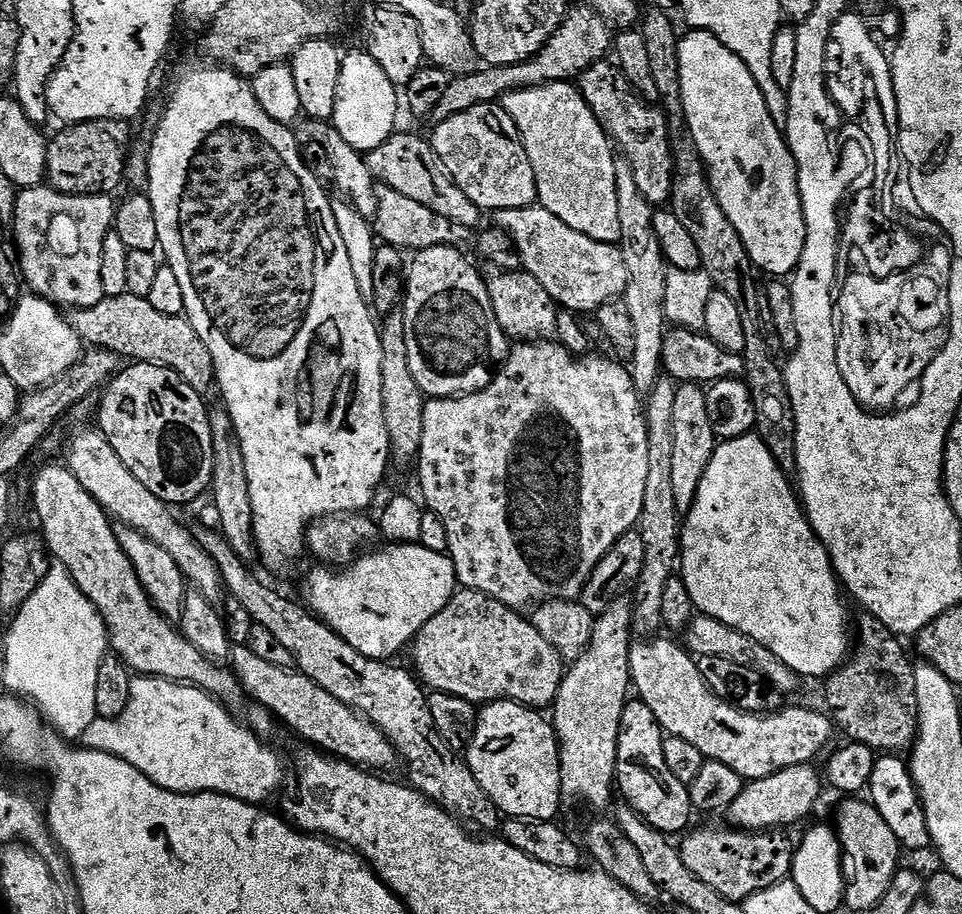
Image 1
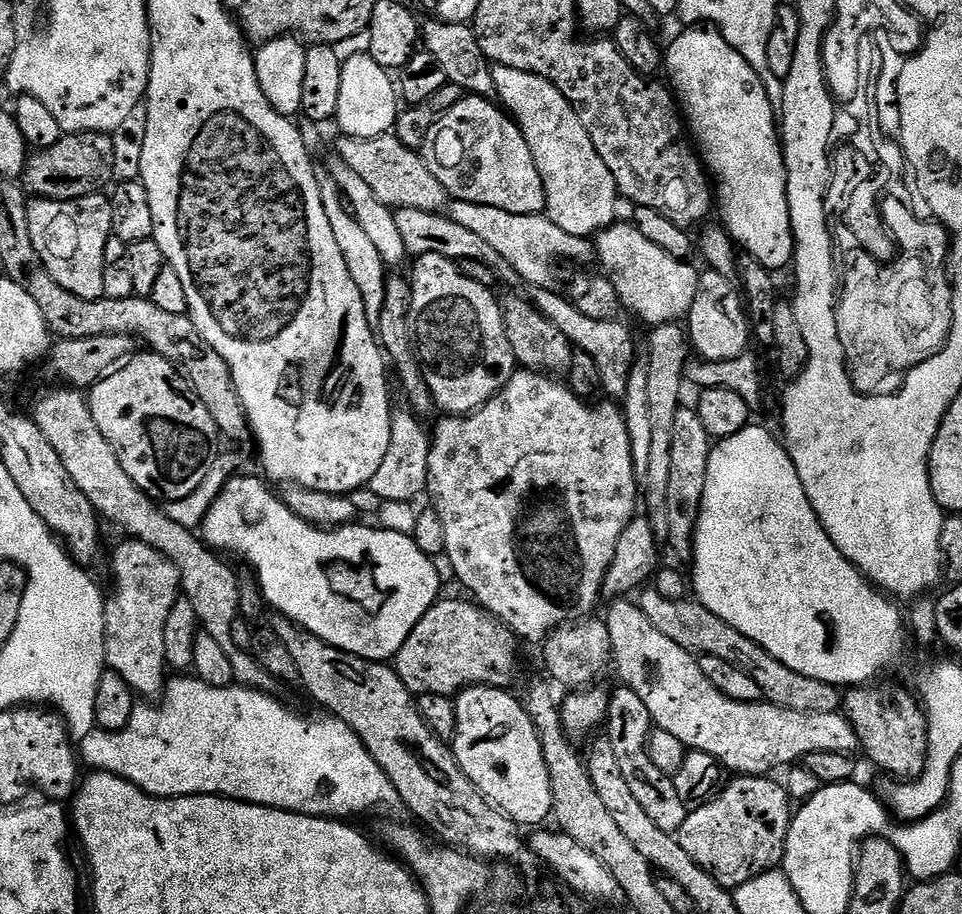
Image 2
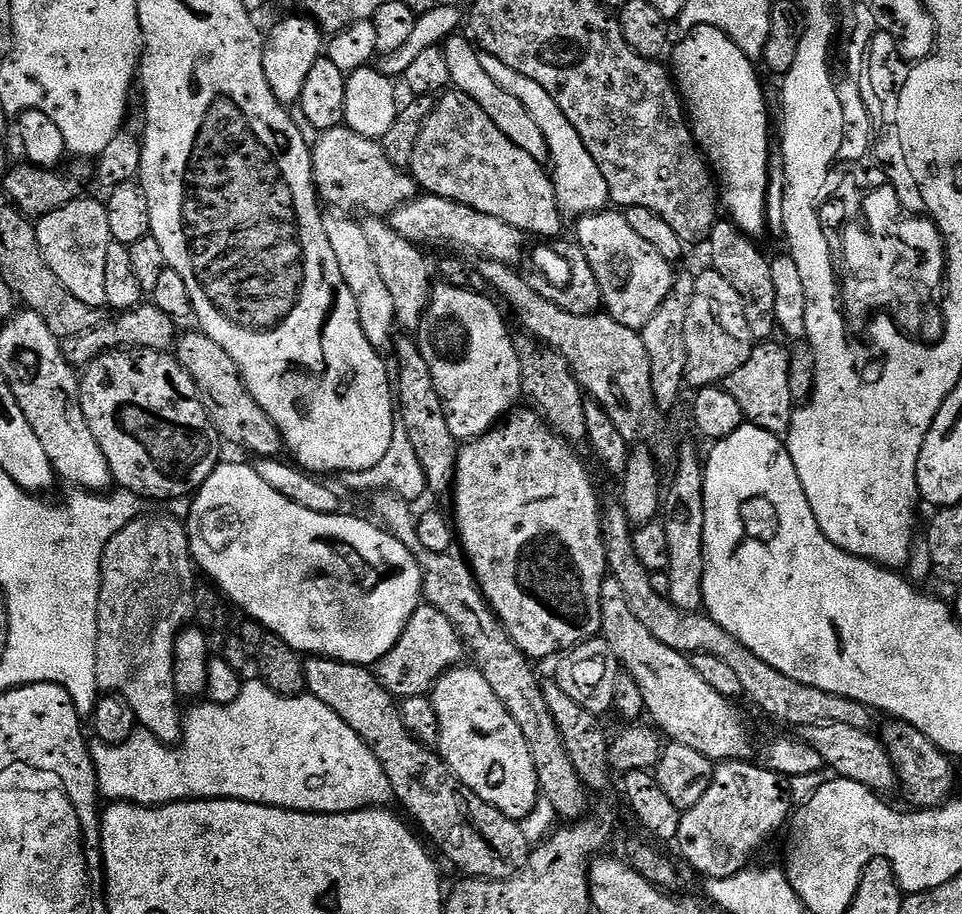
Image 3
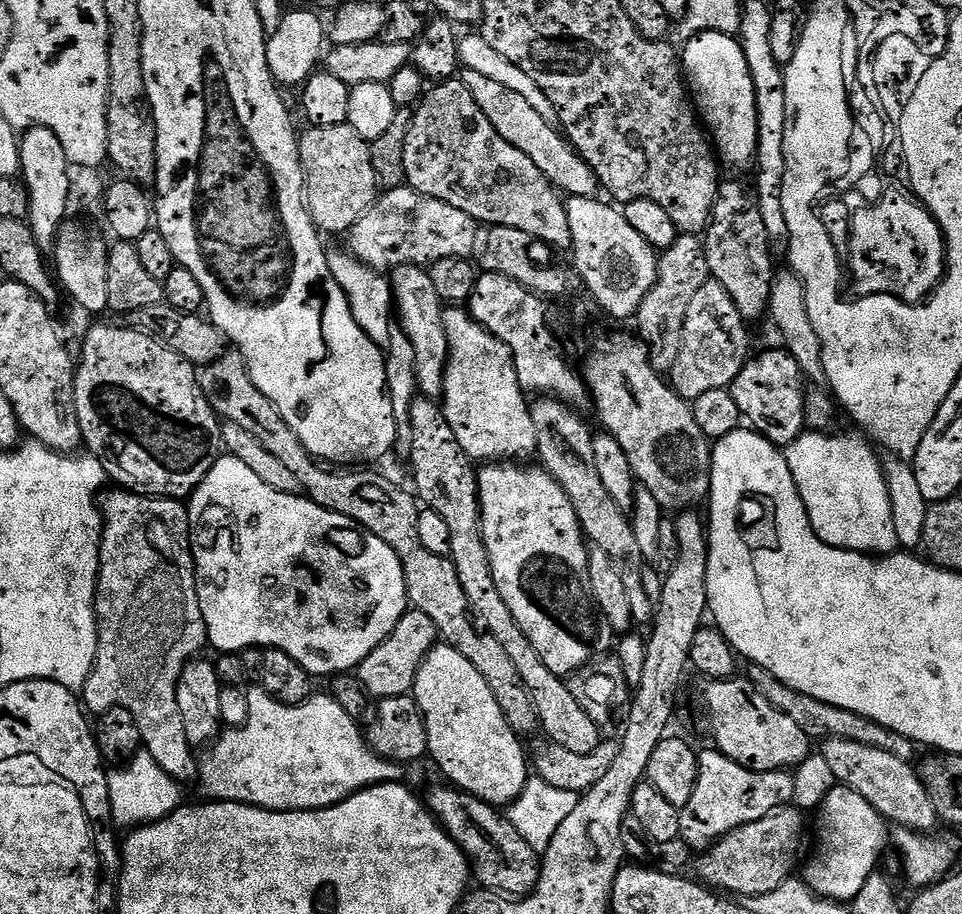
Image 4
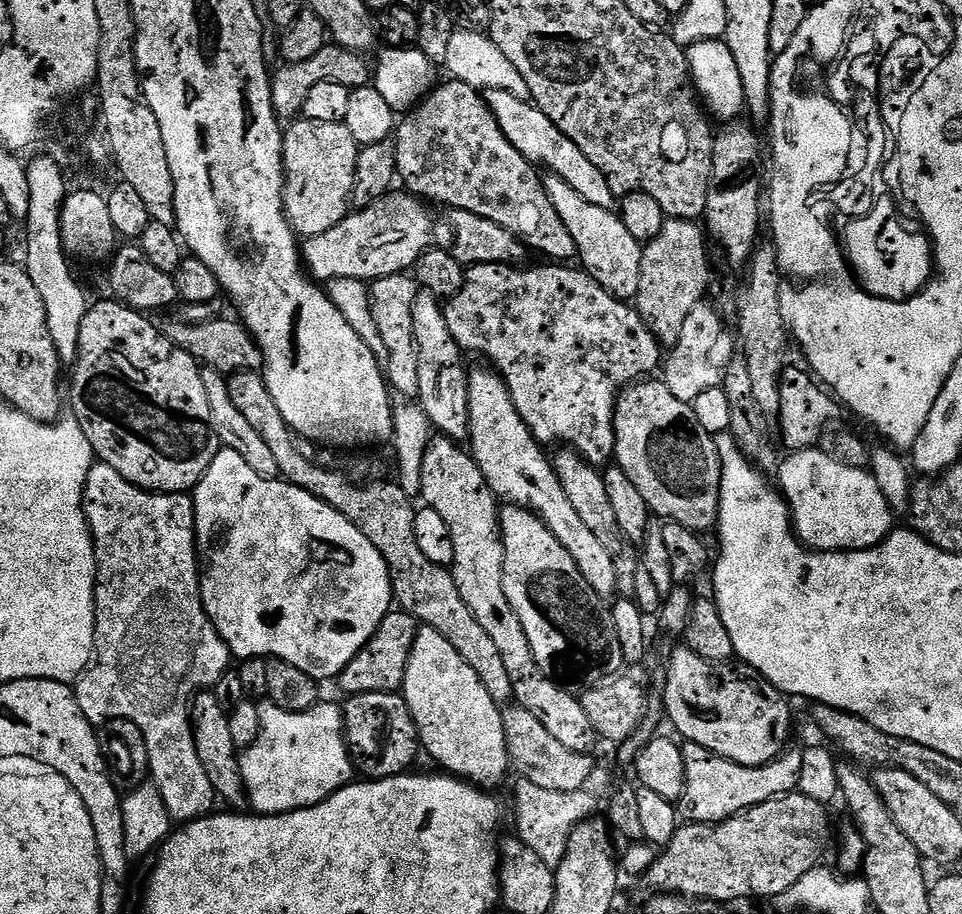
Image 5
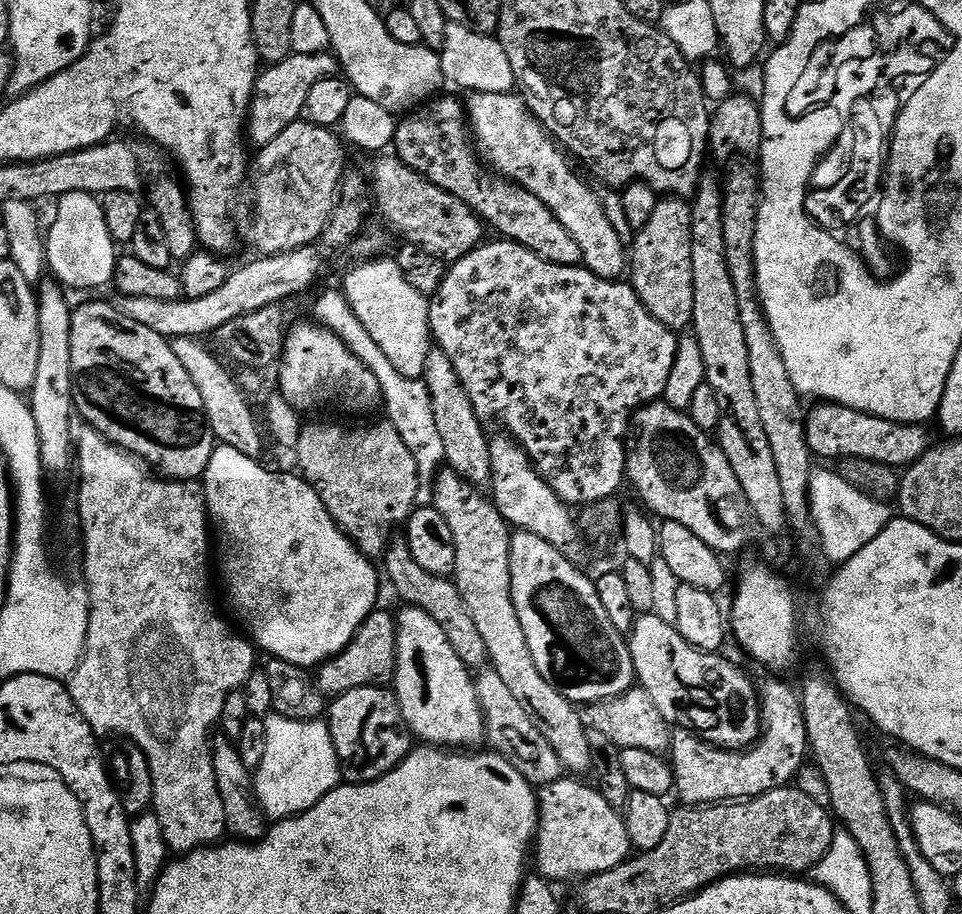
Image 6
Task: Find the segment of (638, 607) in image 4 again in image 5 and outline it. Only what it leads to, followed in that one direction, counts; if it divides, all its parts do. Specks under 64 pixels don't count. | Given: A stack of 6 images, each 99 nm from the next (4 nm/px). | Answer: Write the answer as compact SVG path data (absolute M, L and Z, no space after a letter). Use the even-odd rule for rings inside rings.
M560 450L557 456L551 457L552 467L556 469L558 478L562 482L562 490L566 490L566 498L574 505L574 511L581 516L582 522L606 546L610 553L610 558L614 558L614 574L618 574L617 593L624 598L632 598L635 594L635 579L638 568L642 564L642 556L637 545L631 544L622 534L622 529L618 527L618 521L610 506L610 498L606 495L606 482L601 469L597 465L589 464L583 456L579 456L571 450Z

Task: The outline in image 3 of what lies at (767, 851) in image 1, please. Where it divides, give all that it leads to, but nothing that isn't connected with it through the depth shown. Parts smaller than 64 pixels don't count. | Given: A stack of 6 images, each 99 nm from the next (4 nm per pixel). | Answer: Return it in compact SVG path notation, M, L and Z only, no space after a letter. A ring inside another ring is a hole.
M725 760L717 763L712 773L710 790L706 790L706 794L702 794L702 799L698 801L698 806L683 809L680 817L680 825L678 826L678 834L676 835L676 839L674 841L675 847L680 847L680 852L684 855L685 862L688 863L690 867L697 868L697 870L704 875L704 878L707 878L708 880L725 880L734 874L745 871L750 864L748 859L755 854L756 848L762 847L763 844L766 843L767 840L770 839L771 836L783 826L783 824L785 827L785 825L789 823L790 817L793 815L794 803L792 804L791 788L793 785L790 783L788 777L772 771L771 768L767 766L761 766L761 768L759 768L758 765L752 763L753 762L749 762L748 760Z

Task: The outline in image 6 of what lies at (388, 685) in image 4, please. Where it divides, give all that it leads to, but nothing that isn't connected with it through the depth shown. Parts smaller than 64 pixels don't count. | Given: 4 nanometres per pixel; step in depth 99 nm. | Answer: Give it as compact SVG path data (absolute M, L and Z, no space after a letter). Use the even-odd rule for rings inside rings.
M377 610L369 614L366 622L337 656L330 657L315 669L314 679L317 688L326 698L335 698L350 690L375 688L389 683L396 675L396 617L390 611Z

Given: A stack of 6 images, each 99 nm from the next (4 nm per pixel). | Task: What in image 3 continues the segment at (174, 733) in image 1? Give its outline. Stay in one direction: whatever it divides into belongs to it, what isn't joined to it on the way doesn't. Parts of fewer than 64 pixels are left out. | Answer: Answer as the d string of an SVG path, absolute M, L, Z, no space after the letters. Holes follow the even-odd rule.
M259 678L245 679L242 694L234 698L229 704L213 704L211 702L196 702L187 709L182 720L182 739L179 744L169 746L164 744L152 732L138 730L126 738L121 744L104 744L101 740L93 739L90 747L92 761L96 771L96 787L101 797L108 802L123 802L125 804L145 804L147 808L154 808L162 804L178 804L181 800L241 800L247 804L265 804L271 808L285 808L291 812L357 812L363 808L379 808L393 803L394 797L390 778L386 778L386 770L382 770L382 762L374 758L370 746L330 706L318 702L318 698L310 695L279 696L270 686L266 686Z

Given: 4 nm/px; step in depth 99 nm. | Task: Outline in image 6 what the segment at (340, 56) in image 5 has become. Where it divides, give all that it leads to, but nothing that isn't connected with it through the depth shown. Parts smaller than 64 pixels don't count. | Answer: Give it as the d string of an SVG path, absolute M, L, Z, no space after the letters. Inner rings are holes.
M331 51L318 54L298 54L293 52L282 62L269 64L256 77L256 88L252 91L252 109L248 112L246 125L247 135L256 143L263 146L274 142L286 126L301 119L302 106L306 106L306 97L310 90L322 78L330 78L340 72L340 64Z

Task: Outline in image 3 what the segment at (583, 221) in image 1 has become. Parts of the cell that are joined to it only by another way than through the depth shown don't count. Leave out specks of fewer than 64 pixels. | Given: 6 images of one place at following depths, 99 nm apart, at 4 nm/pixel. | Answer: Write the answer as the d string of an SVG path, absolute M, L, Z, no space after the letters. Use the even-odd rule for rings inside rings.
M487 54L481 55L480 61L486 74L490 74L490 78L494 78L494 82L498 82L502 90L514 94L514 98L518 98L518 102L522 102L522 106L530 110L542 134L546 134L550 175L561 213L568 218L579 218L589 216L592 212L605 211L610 204L606 178L602 178L602 168L598 166L598 162L594 162L590 150L586 150L586 142L580 137L578 130L570 126L568 113L560 109L558 102L554 102L554 98L550 98L550 94L546 94L546 90L542 90L542 86L534 82L534 78L526 78L526 74L510 70L510 66Z

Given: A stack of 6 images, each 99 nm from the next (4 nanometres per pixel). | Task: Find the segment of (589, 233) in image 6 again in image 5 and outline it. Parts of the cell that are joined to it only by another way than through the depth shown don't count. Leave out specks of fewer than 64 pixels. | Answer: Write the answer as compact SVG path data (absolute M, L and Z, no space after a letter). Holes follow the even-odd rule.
M548 174L543 177L543 182L550 202L554 202L554 210L558 210L558 218L566 222L566 230L570 230L570 238L574 238L583 271L610 294L631 301L638 291L638 278L642 274L642 245L630 235L626 226L622 226L616 212L607 212L602 210L602 206L586 202L586 198L582 198L578 190L566 186L562 178Z

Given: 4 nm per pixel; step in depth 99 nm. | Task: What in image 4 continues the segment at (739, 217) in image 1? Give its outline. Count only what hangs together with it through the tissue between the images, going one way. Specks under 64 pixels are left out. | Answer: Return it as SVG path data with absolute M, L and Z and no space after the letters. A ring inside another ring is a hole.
M697 32L687 37L688 44L682 48L682 71L686 87L694 97L694 107L710 137L715 155L732 168L744 168L756 159L758 146L757 110L754 102L754 84L750 78L750 68L746 66L746 56L736 36L727 36L725 32Z

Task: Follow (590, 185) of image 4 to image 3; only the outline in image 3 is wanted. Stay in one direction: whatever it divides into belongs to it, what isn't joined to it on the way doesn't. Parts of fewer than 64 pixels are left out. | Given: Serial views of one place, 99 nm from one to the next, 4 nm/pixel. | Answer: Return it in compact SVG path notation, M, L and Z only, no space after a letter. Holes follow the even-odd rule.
M464 34L449 36L442 45L446 54L446 63L450 69L451 87L455 91L464 92L470 98L474 98L474 102L478 102L478 106L482 106L482 110L486 110L486 114L490 114L490 122L494 122L494 126L498 126L498 130L502 130L502 134L506 134L506 138L510 138L510 142L514 142L514 146L526 150L526 154L530 154L530 158L541 162L547 161L549 157L546 134L542 134L542 130L538 127L538 122L534 122L530 110L526 110L526 106L522 106L522 102L518 102L518 98L514 98L514 94L502 90L498 86L498 82L494 82L494 78L490 78L490 74L486 74L480 61L481 49L467 35L465 36Z

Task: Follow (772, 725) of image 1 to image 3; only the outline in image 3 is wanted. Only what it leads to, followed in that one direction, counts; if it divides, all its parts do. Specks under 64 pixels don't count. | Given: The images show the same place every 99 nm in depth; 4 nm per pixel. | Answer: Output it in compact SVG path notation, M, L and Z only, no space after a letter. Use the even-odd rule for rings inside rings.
M605 579L600 605L602 639L620 659L621 669L638 682L644 695L644 711L649 717L652 715L651 723L669 741L691 746L698 750L698 754L706 754L706 758L714 762L748 760L752 740L748 737L747 726L736 713L737 705L712 689L702 679L702 674L694 670L691 659L685 653L658 642L658 638L654 638L654 634L650 634L638 618L634 618L630 602L626 602L626 594L617 580ZM821 724L818 728L803 729L802 739L813 747L824 759L829 769L833 768L835 775L842 780L858 782L871 792L888 794L897 787L896 768L890 762L890 754L884 749L884 741L879 735L872 736L871 731L863 732L854 726L841 724Z

